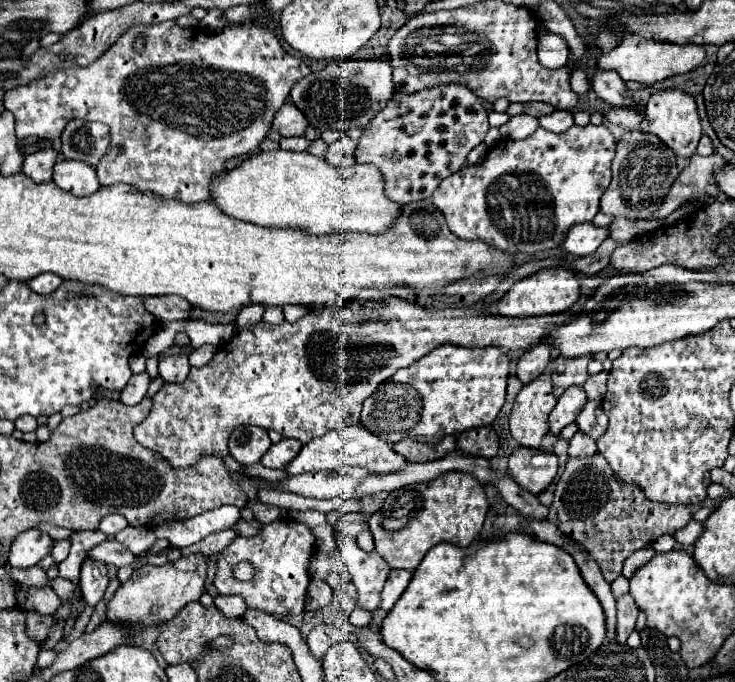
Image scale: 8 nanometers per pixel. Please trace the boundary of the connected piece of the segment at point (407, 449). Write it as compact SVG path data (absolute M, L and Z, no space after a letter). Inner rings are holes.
M445 436L437 444L421 444L421 442L413 442L413 440L399 440L391 448L397 454L401 454L407 462L429 462L429 460L445 458L447 454L455 452L455 438Z

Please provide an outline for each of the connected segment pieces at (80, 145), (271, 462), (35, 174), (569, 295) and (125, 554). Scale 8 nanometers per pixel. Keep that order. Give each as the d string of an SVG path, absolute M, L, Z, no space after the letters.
M73 120L63 130L61 142L63 142L65 158L81 160L95 168L99 160L105 156L105 152L109 152L109 144L111 144L109 126L101 122Z
M283 438L279 444L273 444L269 448L269 452L261 460L261 464L267 466L267 468L285 468L297 456L297 452L301 450L301 446L303 444L299 440Z
M41 148L41 150L25 156L23 172L33 182L49 182L55 162L57 162L57 152L53 148Z
M563 266L545 268L529 278L519 280L499 302L497 310L501 316L541 316L541 314L555 314L557 310L567 310L579 300L579 282L571 270Z
M107 540L107 542L99 544L99 546L95 546L89 552L89 556L93 560L105 562L105 564L113 564L117 568L121 568L121 566L129 566L133 570L137 568L137 556L131 550L127 550L123 544L119 544L117 540Z

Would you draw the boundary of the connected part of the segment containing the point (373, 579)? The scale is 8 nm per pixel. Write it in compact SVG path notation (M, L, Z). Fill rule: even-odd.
M336 532L335 540L345 558L347 570L353 576L353 584L359 594L359 606L373 612L379 606L381 590L389 578L389 564L385 564L377 552L361 550L351 534Z

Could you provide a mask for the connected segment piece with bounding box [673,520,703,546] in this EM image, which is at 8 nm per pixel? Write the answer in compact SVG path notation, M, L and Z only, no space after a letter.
M691 520L685 528L677 530L677 532L673 534L673 538L675 538L679 544L687 544L687 546L689 546L689 544L695 544L695 540L697 540L699 534L701 534L701 530L703 530L703 524Z

